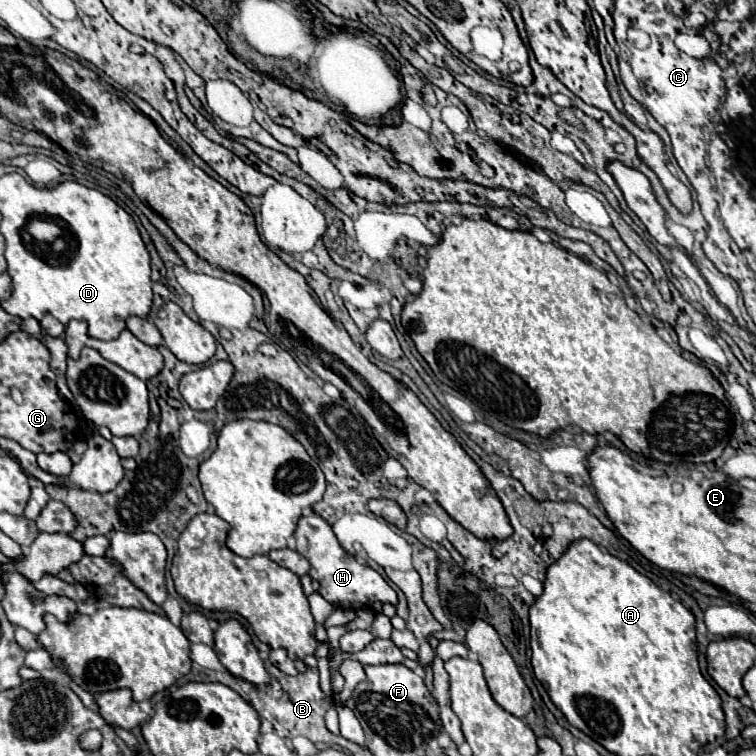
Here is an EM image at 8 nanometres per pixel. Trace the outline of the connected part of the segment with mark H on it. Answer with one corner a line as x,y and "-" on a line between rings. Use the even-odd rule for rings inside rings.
311,513
309,517
301,517
297,523
297,529
295,529
295,541
297,541
295,551
301,553
311,563
311,571
309,571
311,579
319,581
319,585
321,585
317,589
317,593
333,607
367,609
375,601
397,605
397,593
391,589
391,585
387,581
383,581
383,577
375,569
371,569
369,565
361,565
355,557
345,553
345,549
339,545
337,537
335,537
331,525
323,517
319,517
315,513

